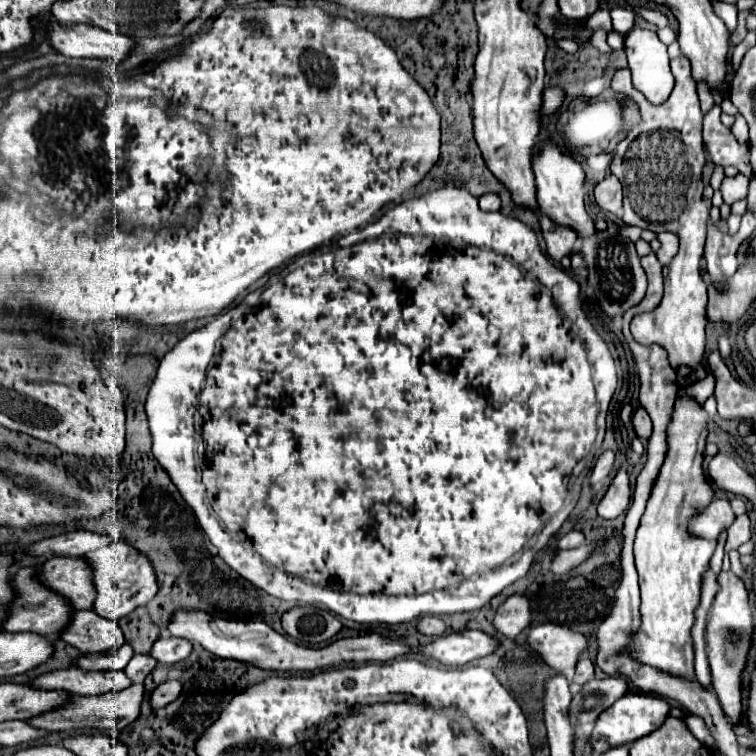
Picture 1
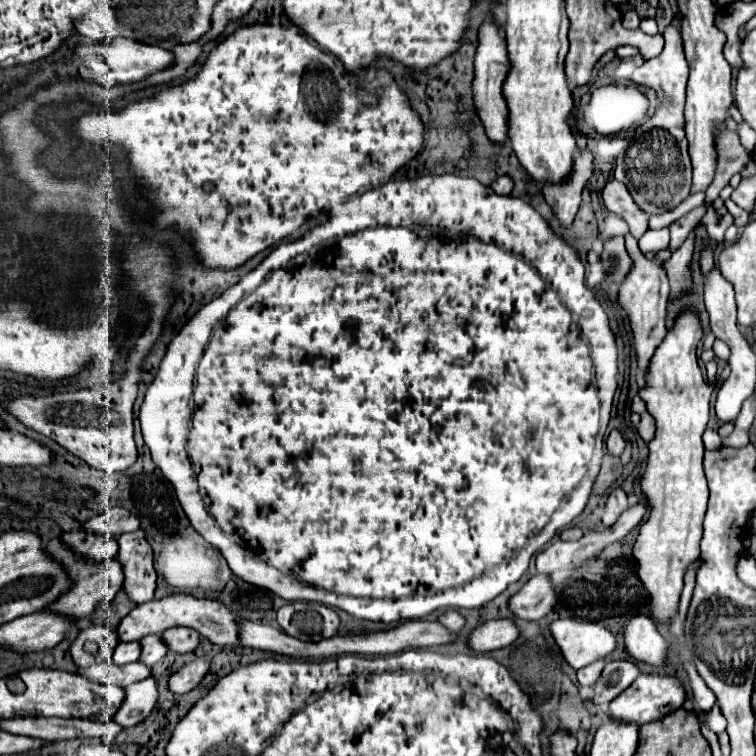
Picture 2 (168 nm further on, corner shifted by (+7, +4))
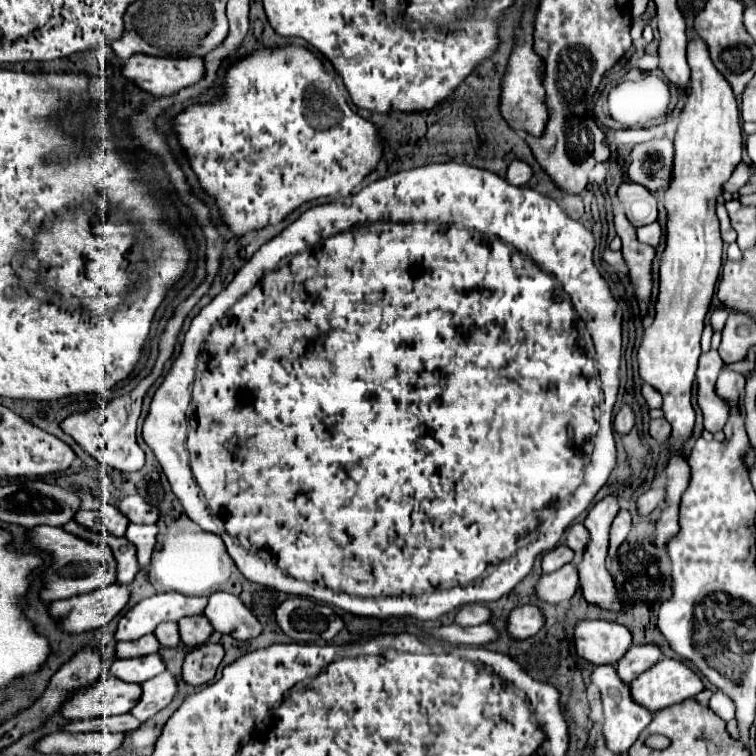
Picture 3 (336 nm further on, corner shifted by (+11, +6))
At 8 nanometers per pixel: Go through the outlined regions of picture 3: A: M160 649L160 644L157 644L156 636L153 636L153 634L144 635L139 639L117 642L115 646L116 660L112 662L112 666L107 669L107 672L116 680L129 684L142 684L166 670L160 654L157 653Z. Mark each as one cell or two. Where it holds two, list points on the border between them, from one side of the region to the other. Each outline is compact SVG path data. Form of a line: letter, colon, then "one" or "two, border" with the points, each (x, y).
A: two, border (156, 653), (152, 652), (143, 656), (116, 659)

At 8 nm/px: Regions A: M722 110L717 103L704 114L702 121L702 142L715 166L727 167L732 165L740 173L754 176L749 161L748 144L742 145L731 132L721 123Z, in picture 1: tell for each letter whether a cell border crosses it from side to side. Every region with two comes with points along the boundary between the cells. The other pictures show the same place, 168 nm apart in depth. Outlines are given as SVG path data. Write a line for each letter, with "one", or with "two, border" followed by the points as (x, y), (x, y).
A: one

